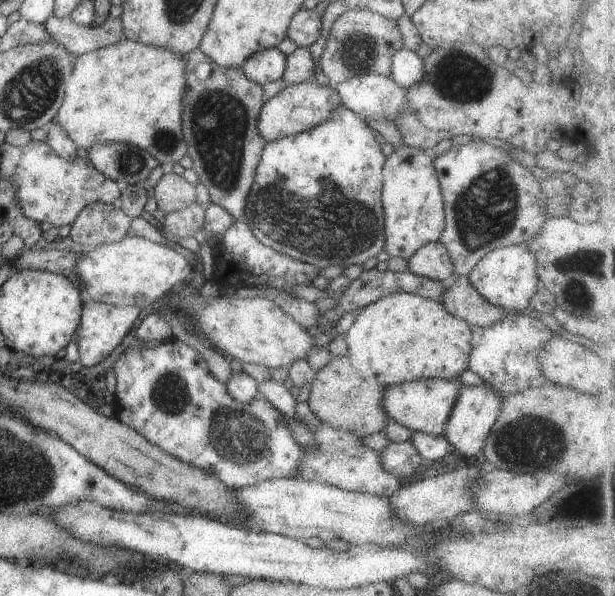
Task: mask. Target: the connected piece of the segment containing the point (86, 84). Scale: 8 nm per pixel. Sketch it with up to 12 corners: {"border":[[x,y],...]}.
{"border":[[184,54],[80,55],[53,124],[75,147],[187,155]]}

